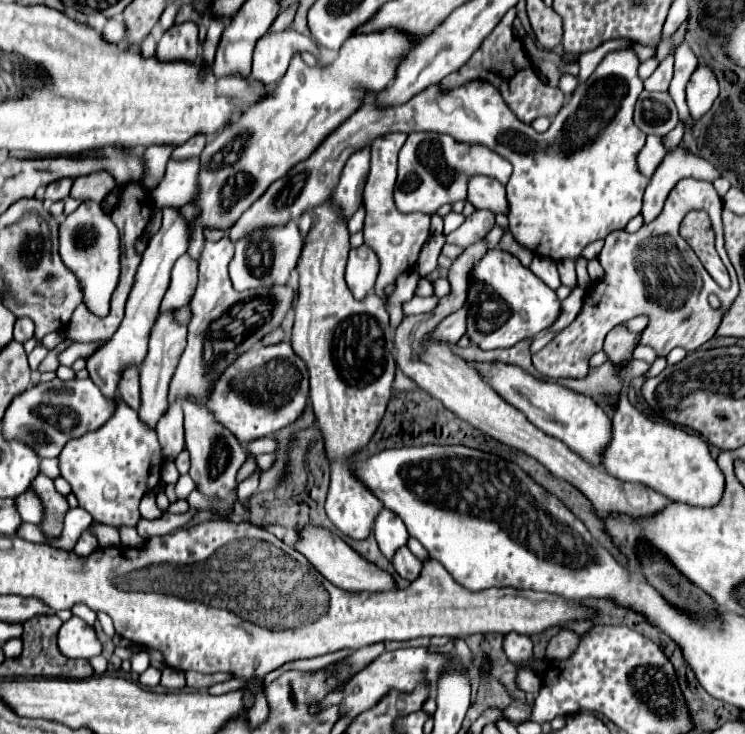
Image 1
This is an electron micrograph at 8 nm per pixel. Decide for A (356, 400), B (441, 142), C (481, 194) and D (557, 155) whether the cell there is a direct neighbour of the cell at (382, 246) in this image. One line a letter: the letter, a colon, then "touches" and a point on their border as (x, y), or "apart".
A: touches (379, 297)
B: touches (394, 187)
C: apart
D: touches (386, 134)

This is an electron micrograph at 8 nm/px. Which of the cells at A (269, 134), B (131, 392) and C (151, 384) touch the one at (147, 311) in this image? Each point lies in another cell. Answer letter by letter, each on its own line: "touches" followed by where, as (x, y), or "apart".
A: touches (188, 236)
B: touches (122, 372)
C: touches (148, 341)

